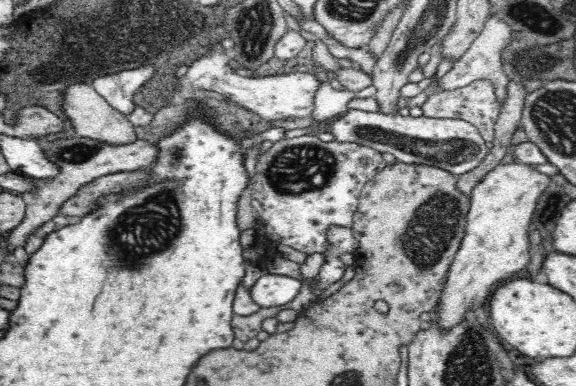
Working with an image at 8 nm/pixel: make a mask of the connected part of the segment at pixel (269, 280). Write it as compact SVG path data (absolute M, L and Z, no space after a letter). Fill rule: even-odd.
M266 271L256 283L248 290L252 300L261 307L288 304L296 298L302 288L302 281L290 276L271 274Z

